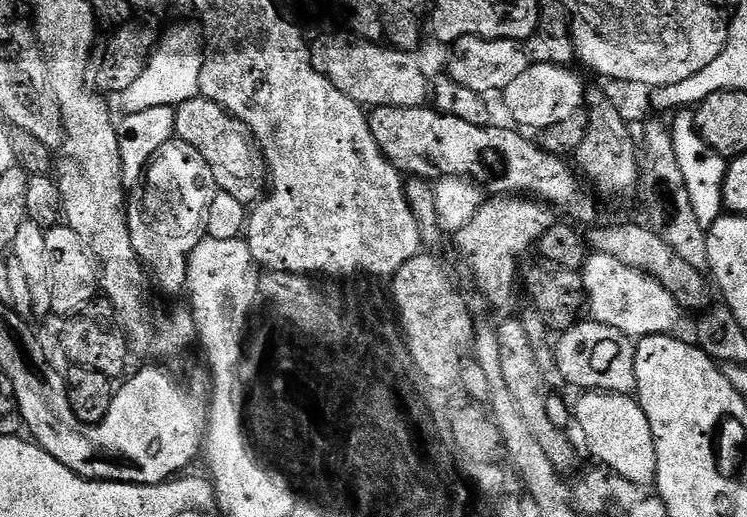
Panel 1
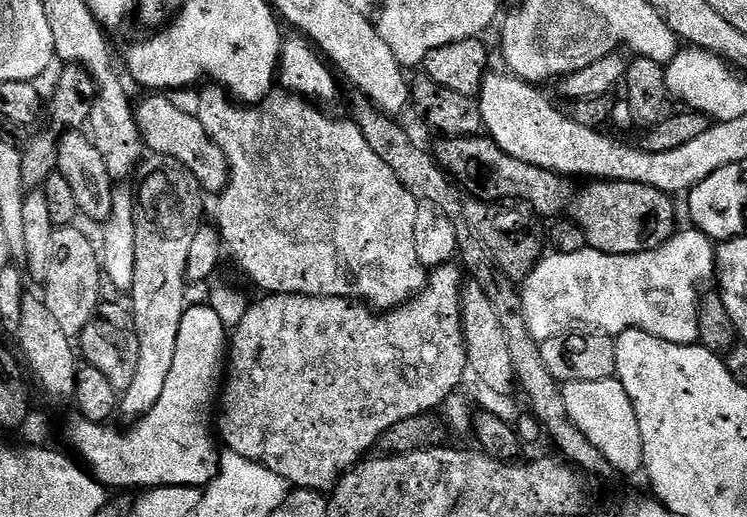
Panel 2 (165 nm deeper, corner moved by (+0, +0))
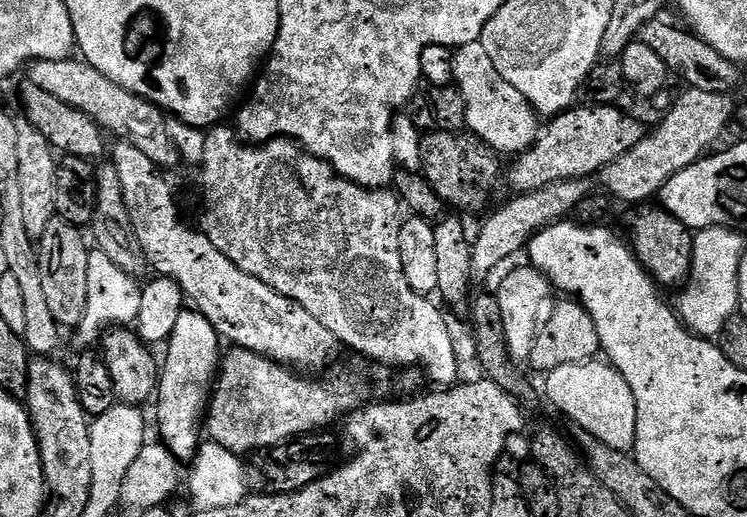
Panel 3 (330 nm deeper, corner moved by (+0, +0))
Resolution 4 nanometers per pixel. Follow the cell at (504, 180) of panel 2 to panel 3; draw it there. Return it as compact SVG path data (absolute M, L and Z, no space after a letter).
M640 206L628 220L627 239L632 251L640 260L643 268L652 275L657 285L665 289L680 290L692 278L692 263L694 262L694 232L689 225L684 224L674 214L670 214L663 206Z

